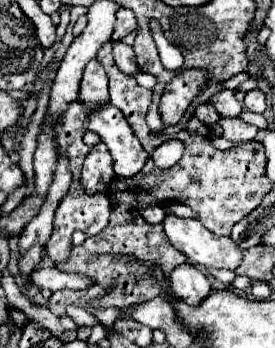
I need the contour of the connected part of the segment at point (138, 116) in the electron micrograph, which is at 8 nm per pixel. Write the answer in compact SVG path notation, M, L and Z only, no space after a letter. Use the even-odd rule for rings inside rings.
M108 42L98 50L98 62L104 66L108 78L110 78L110 104L120 108L124 118L128 120L130 128L134 130L136 138L144 146L146 152L152 152L160 138L156 138L148 126L146 126L146 112L152 102L152 90L146 90L136 84L132 76L126 76L118 70L114 58L112 58L112 44Z

